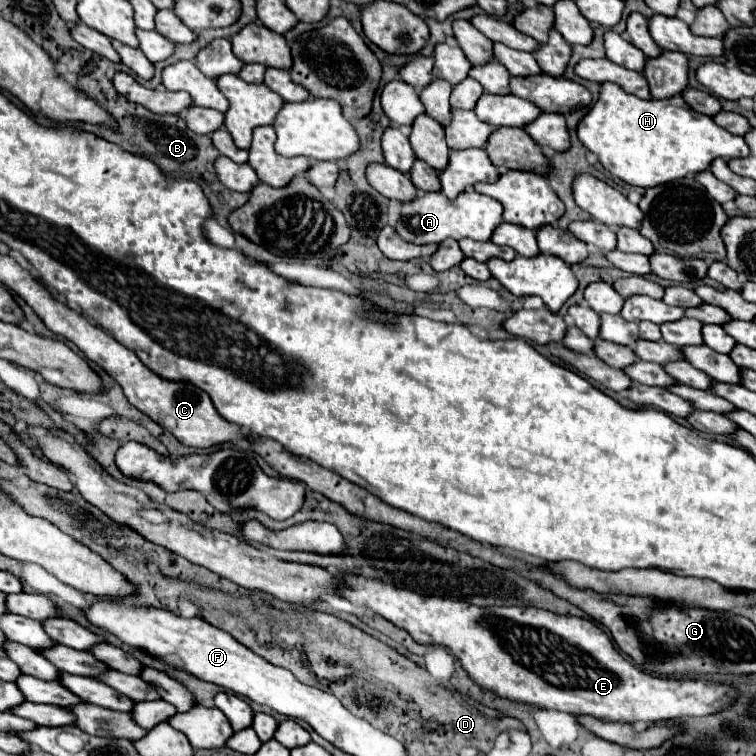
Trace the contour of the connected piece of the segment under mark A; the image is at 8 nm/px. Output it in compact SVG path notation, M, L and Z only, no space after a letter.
M474 190L462 192L456 200L448 200L442 196L442 192L426 192L420 194L416 200L404 204L404 216L402 222L396 224L396 232L412 242L412 244L440 244L446 238L462 240L472 238L480 242L488 242L492 238L492 232L504 222L502 220L502 204L496 202L490 196L478 194Z

